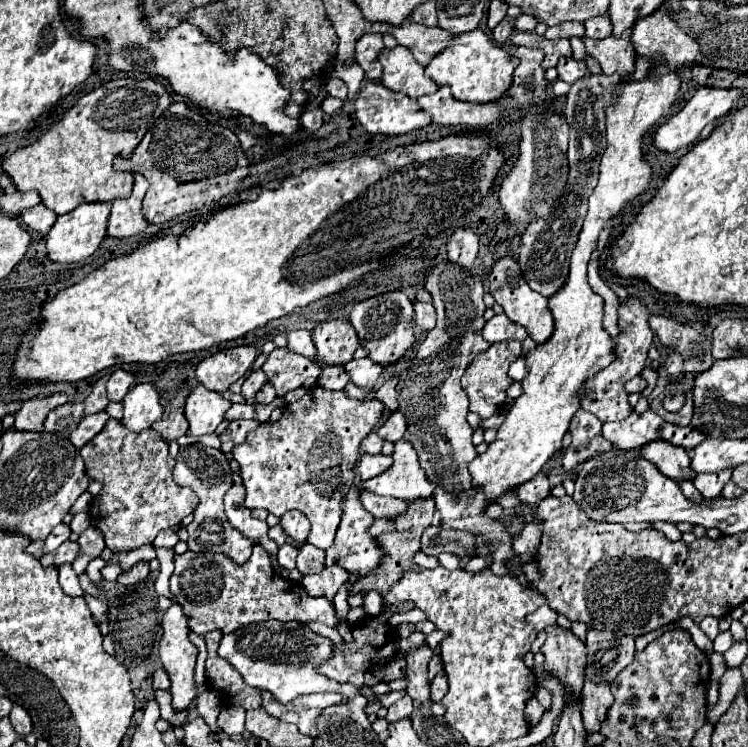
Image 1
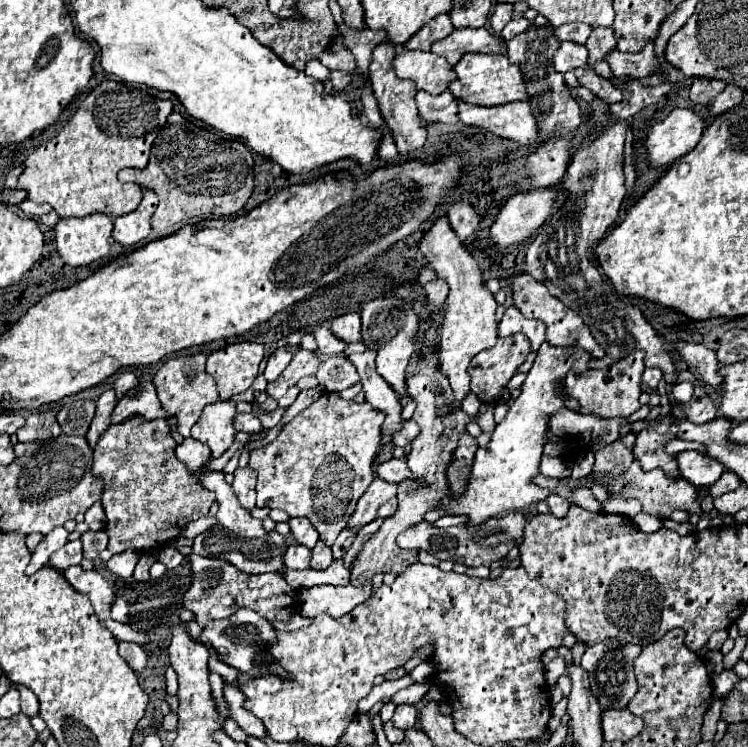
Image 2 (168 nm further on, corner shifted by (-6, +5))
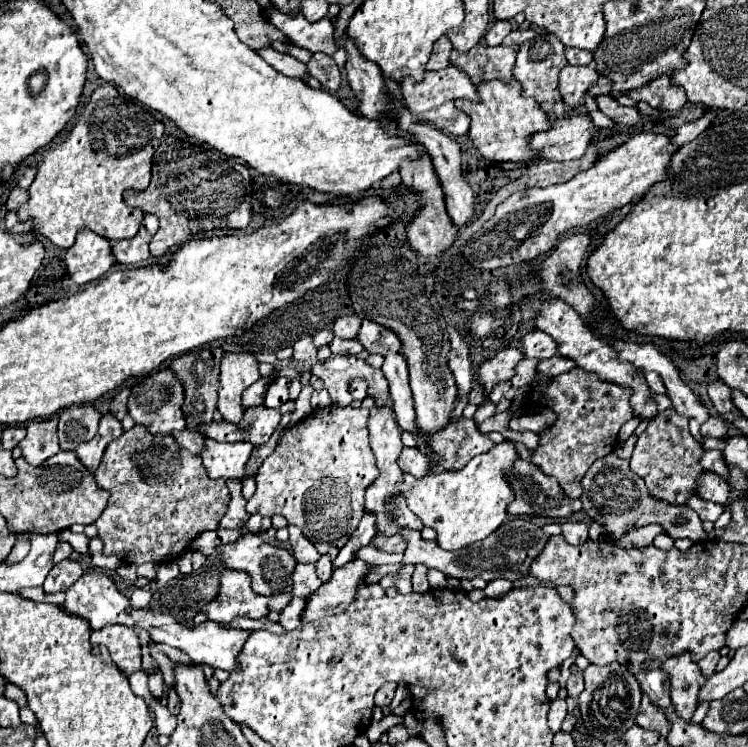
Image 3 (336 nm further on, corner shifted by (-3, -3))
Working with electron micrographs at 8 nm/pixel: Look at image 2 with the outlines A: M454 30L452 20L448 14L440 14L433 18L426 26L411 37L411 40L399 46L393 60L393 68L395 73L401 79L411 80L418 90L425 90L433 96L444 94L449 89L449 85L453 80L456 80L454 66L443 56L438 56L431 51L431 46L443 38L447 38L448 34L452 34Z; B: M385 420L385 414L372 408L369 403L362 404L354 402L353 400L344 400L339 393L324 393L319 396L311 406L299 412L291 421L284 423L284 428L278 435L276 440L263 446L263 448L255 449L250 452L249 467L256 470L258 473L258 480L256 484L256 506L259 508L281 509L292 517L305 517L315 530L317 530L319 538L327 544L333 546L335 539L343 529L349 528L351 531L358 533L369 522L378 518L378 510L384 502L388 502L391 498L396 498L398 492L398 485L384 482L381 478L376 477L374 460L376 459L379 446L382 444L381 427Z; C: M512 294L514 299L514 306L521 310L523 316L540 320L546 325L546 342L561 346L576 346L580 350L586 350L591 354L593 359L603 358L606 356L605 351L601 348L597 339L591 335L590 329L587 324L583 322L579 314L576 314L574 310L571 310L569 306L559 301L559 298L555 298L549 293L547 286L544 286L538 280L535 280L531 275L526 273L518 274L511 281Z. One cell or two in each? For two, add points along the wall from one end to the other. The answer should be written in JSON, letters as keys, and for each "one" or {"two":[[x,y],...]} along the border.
{"A":{"two":[[402,46],[407,49],[429,51]]},"B":{"two":[[376,477],[358,498],[356,506],[347,520],[348,526]]},"C":"one"}

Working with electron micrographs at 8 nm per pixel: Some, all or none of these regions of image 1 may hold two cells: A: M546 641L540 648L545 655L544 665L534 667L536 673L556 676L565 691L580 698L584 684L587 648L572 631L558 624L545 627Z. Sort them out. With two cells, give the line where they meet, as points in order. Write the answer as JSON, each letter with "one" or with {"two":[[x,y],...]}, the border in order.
{"A":"one"}

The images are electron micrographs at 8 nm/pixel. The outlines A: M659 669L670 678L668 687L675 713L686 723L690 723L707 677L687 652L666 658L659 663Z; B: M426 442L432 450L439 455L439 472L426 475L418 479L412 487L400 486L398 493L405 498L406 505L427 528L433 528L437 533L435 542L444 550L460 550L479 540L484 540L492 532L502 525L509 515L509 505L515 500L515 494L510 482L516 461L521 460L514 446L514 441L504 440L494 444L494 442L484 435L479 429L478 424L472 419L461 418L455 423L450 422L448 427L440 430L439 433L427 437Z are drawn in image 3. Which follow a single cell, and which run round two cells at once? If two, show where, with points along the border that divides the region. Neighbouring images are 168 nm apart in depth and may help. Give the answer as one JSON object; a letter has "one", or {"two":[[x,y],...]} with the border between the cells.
{"A":"one","B":{"two":[[493,443],[489,449],[477,453],[462,467],[440,470]]}}

